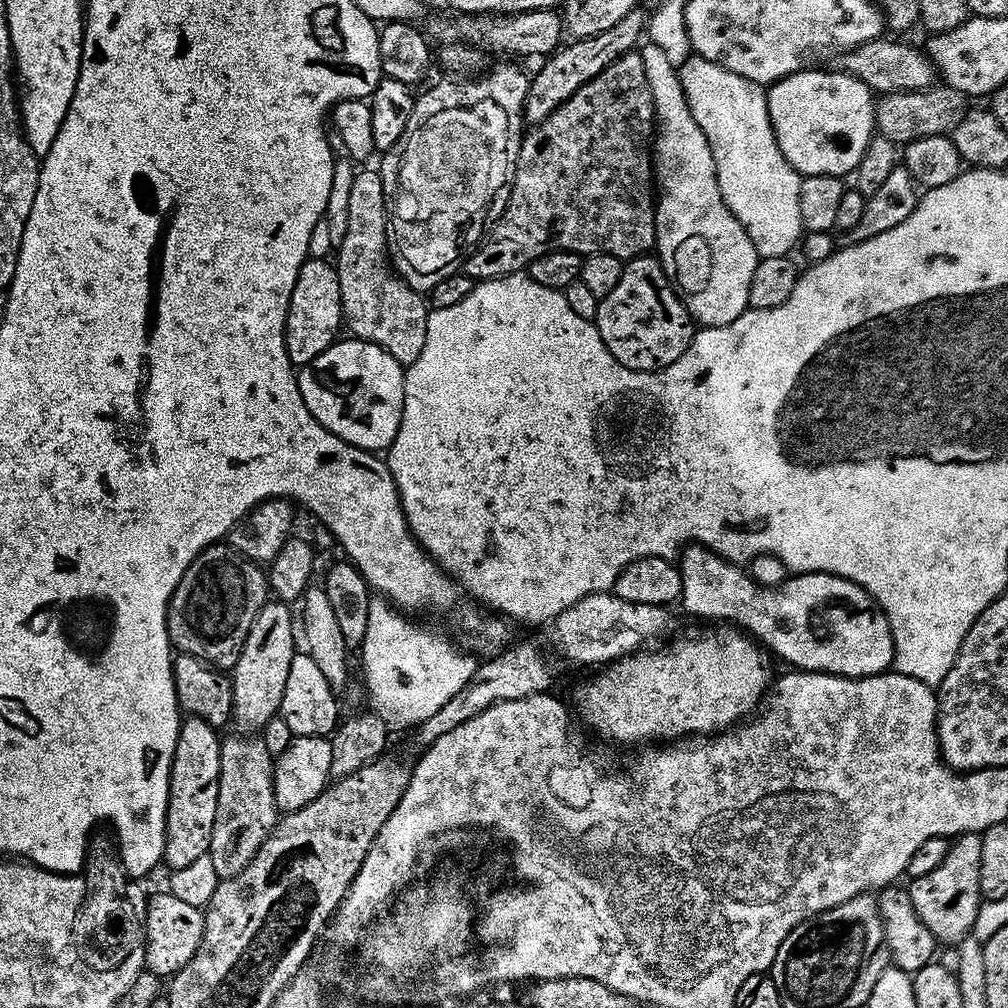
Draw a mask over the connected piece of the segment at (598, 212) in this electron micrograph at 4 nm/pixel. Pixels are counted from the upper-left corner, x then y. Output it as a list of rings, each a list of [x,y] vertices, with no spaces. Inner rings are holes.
[[[633,50],[628,55],[614,62],[602,74],[598,74],[588,85],[582,86],[578,94],[574,94],[552,116],[547,116],[541,124],[531,129],[532,133],[524,140],[520,148],[520,160],[514,164],[514,183],[510,198],[510,215],[496,224],[494,232],[481,243],[480,247],[464,262],[463,275],[475,282],[501,280],[503,276],[515,276],[531,269],[539,256],[551,252],[576,252],[585,258],[610,254],[614,258],[636,260],[639,256],[649,255],[656,248],[656,206],[658,188],[654,183],[654,137],[656,135],[656,99],[650,90],[650,78],[646,78],[644,57],[639,51]]]

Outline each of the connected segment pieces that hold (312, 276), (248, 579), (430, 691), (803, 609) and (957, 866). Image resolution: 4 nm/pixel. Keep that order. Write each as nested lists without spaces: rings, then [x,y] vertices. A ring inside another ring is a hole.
[[[308,259],[298,274],[294,294],[288,311],[288,356],[293,365],[303,366],[314,362],[324,351],[337,343],[342,332],[344,320],[344,303],[340,279],[335,267],[327,259]],[[337,335],[337,336],[336,336]]]
[[[212,545],[186,570],[168,607],[168,633],[177,653],[204,660],[213,668],[232,670],[243,654],[251,628],[269,603],[270,580],[255,559],[247,560],[226,545]]]
[[[373,599],[370,630],[366,630],[362,645],[367,699],[370,704],[372,700],[372,708],[382,722],[400,732],[415,729],[434,718],[471,682],[478,667],[475,655],[459,652],[442,633],[431,632],[412,620],[415,619],[397,610],[389,601]]]
[[[697,544],[684,549],[678,567],[683,574],[682,605],[690,615],[738,625],[799,671],[864,679],[885,675],[895,665],[895,632],[887,612],[872,599],[871,593],[852,580],[824,573],[801,573],[780,587],[763,586],[741,565],[732,564],[712,549]]]
[[[983,835],[959,837],[951,845],[947,859],[932,874],[911,881],[912,905],[920,921],[936,936],[941,945],[959,946],[976,931],[981,908],[986,901],[980,875],[982,874]]]

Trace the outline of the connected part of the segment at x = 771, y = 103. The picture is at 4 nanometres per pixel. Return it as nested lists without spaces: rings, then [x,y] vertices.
[[[805,70],[803,72],[795,73],[793,76],[787,77],[776,84],[771,85],[767,89],[768,109],[772,115],[772,125],[776,131],[776,138],[780,144],[782,154],[792,164],[793,168],[800,173],[804,178],[810,176],[838,176],[841,178],[848,178],[848,175],[855,173],[863,162],[864,156],[868,153],[868,148],[871,147],[874,137],[877,135],[877,97],[874,95],[871,88],[863,84],[857,76],[849,76],[839,70],[831,70],[832,72],[812,72],[816,70]]]

